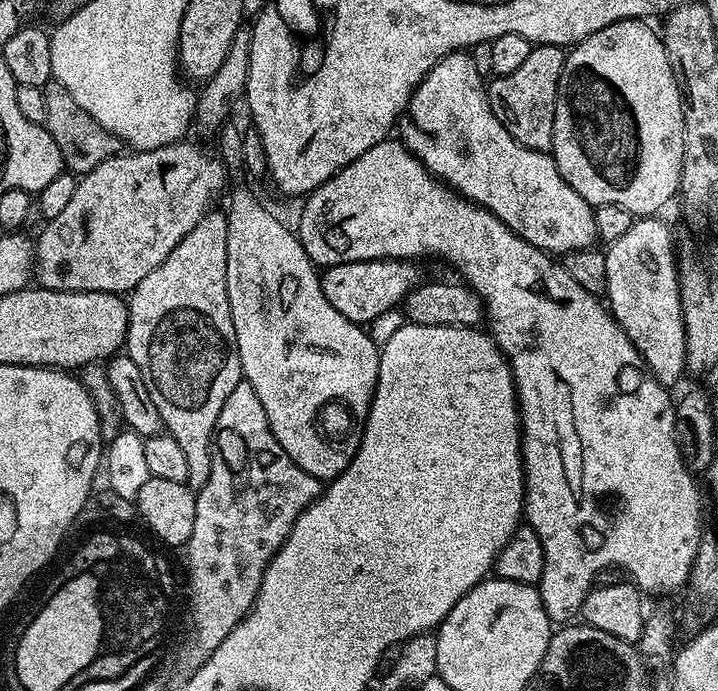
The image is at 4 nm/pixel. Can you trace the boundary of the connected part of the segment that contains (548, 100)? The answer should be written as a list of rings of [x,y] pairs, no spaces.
[[[537,44],[533,47],[530,58],[526,58],[526,62],[522,62],[522,66],[518,66],[518,70],[514,70],[514,74],[497,76],[487,85],[488,101],[490,110],[494,110],[494,118],[498,118],[498,122],[502,122],[502,126],[506,126],[508,133],[519,144],[530,150],[548,152],[551,149],[554,138],[554,110],[558,98],[558,82],[562,74],[565,55],[564,48],[549,44]]]

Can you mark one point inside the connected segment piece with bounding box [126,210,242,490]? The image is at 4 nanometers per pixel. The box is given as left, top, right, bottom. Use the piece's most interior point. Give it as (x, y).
(181, 335)

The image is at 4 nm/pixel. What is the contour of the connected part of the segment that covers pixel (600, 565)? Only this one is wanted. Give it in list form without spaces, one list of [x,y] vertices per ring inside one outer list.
[[[389,138],[384,140],[378,146],[374,146],[370,150],[366,150],[366,154],[362,154],[358,158],[354,158],[354,162],[350,162],[350,166],[346,166],[338,174],[334,174],[328,179],[325,184],[318,186],[314,191],[308,193],[306,199],[303,201],[304,209],[300,212],[300,228],[298,227],[298,235],[302,246],[306,250],[306,254],[312,259],[313,265],[327,266],[329,264],[341,264],[342,262],[362,262],[363,260],[410,260],[413,262],[420,262],[423,256],[437,256],[440,260],[445,260],[452,268],[457,268],[460,271],[459,279],[464,284],[469,286],[473,291],[481,297],[484,302],[484,311],[486,313],[486,328],[490,333],[493,340],[502,350],[502,354],[508,360],[508,365],[512,367],[512,377],[516,383],[516,399],[520,402],[520,426],[522,429],[522,439],[520,442],[520,450],[524,453],[524,514],[523,519],[526,521],[527,527],[533,528],[538,534],[538,538],[542,542],[542,554],[544,555],[544,565],[542,566],[542,578],[539,582],[540,597],[542,598],[542,606],[546,606],[546,614],[554,622],[568,622],[573,619],[579,613],[584,596],[588,592],[588,589],[593,587],[594,577],[599,572],[605,570],[616,570],[625,568],[629,572],[631,579],[634,581],[637,588],[641,593],[648,594],[648,592],[672,592],[675,588],[683,589],[688,582],[688,575],[692,569],[692,563],[694,558],[698,554],[698,546],[700,545],[700,538],[702,535],[702,527],[700,528],[700,492],[702,496],[702,488],[692,481],[692,476],[688,473],[688,468],[684,465],[684,460],[680,457],[680,450],[682,451],[681,441],[678,439],[676,428],[676,404],[674,403],[673,393],[667,388],[663,388],[661,384],[652,376],[652,371],[644,365],[644,359],[638,354],[638,350],[634,350],[634,342],[630,342],[630,338],[626,338],[626,334],[622,330],[622,326],[618,326],[618,322],[613,318],[611,311],[597,297],[591,296],[586,290],[582,290],[582,286],[578,286],[578,282],[574,282],[574,278],[570,278],[570,274],[564,268],[563,263],[559,259],[553,258],[549,253],[545,252],[543,248],[534,246],[530,242],[526,242],[518,234],[514,234],[510,230],[510,226],[506,226],[506,222],[502,222],[494,214],[490,214],[485,208],[480,208],[476,204],[472,204],[469,200],[465,200],[464,197],[456,195],[450,191],[448,186],[443,180],[437,180],[432,173],[427,172],[424,169],[424,163],[419,160],[414,153],[408,151],[404,147],[403,143],[399,139]]]

